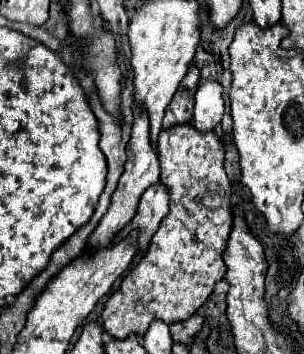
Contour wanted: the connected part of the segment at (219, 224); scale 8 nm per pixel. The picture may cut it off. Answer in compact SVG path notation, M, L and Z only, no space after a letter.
M190 66L166 108L166 130L158 136L158 156L162 168L160 180L168 186L170 206L174 208L170 208L158 232L152 236L146 254L130 268L120 288L108 298L102 310L104 330L112 338L126 338L128 334L142 336L154 318L162 318L168 324L190 318L212 294L214 284L226 274L224 250L234 222L230 200L232 186L224 172L224 146L214 130L200 132L194 130L192 124L184 124L192 120L198 82L200 70L198 66Z

